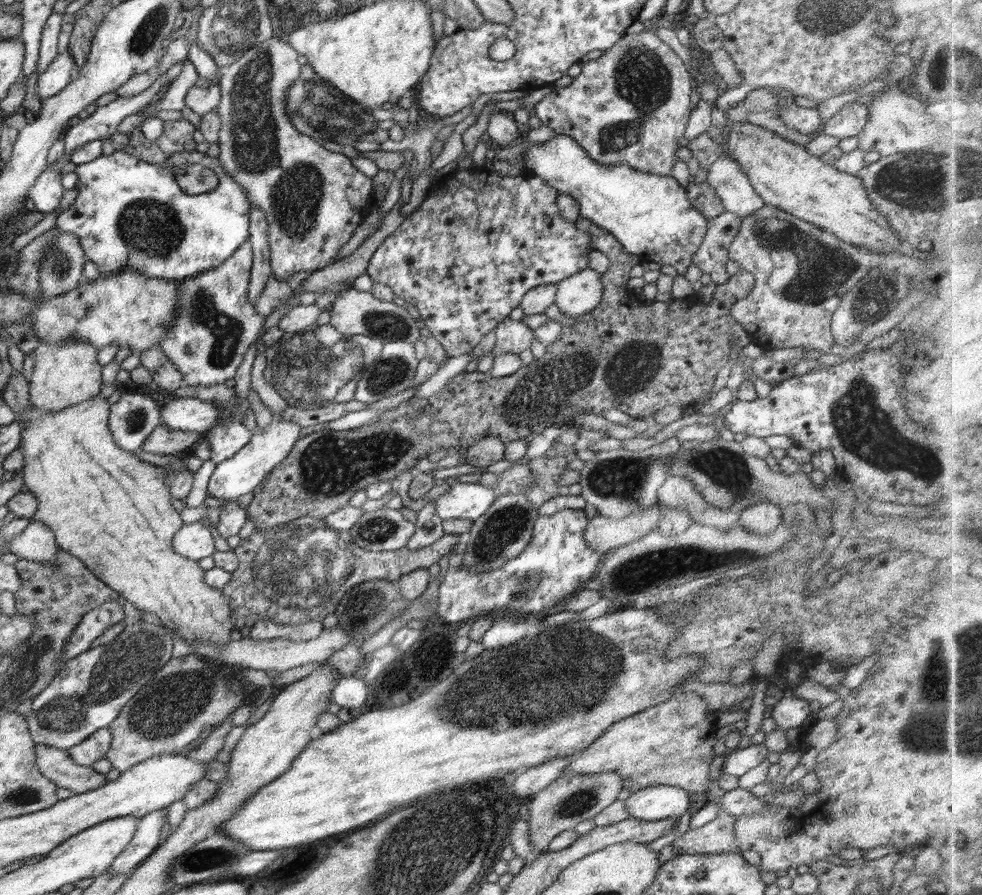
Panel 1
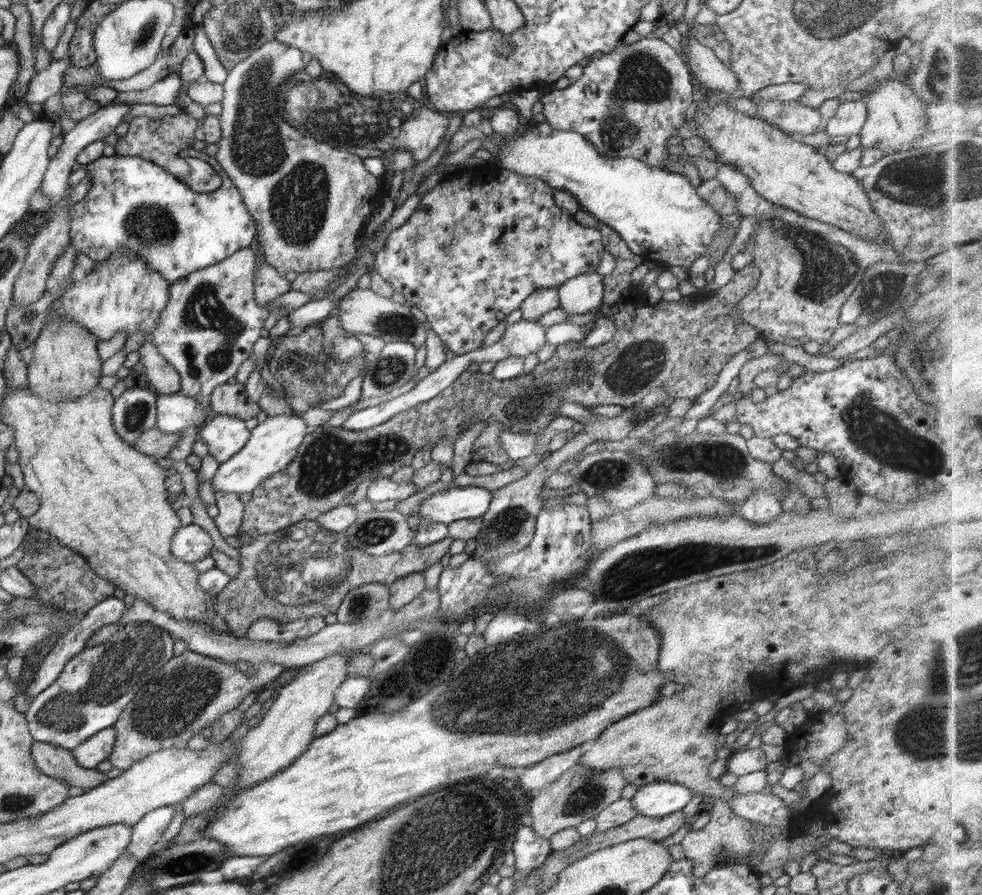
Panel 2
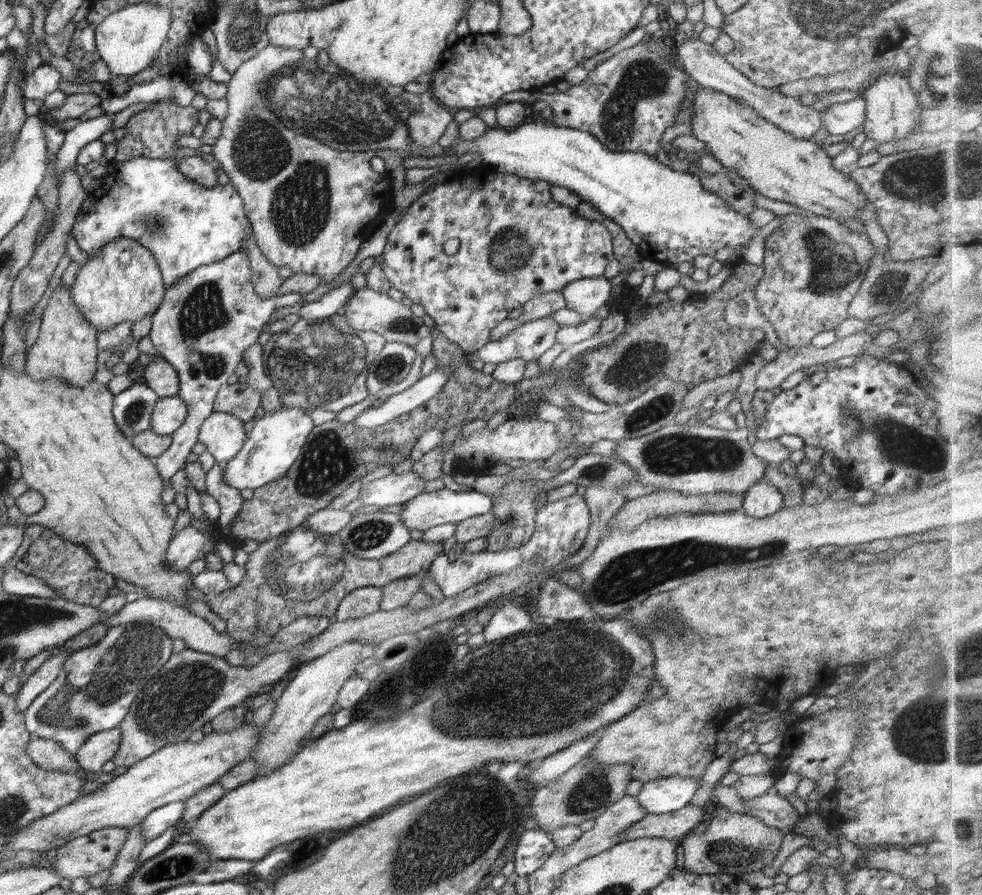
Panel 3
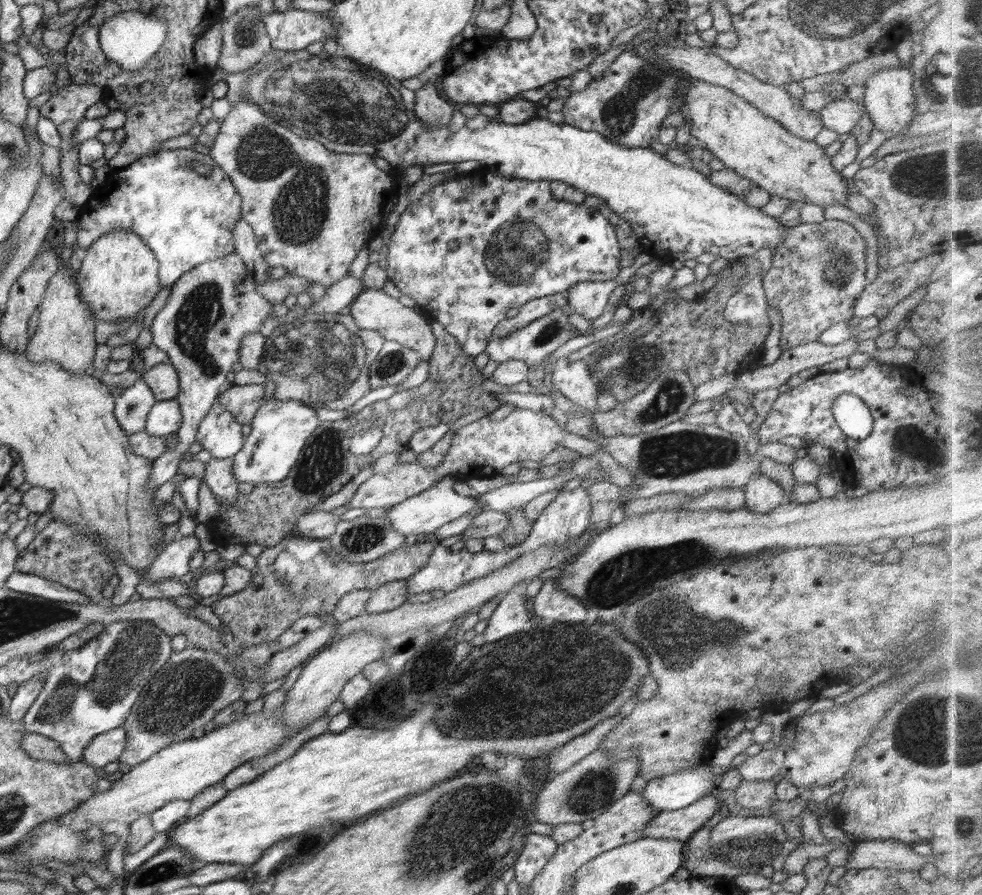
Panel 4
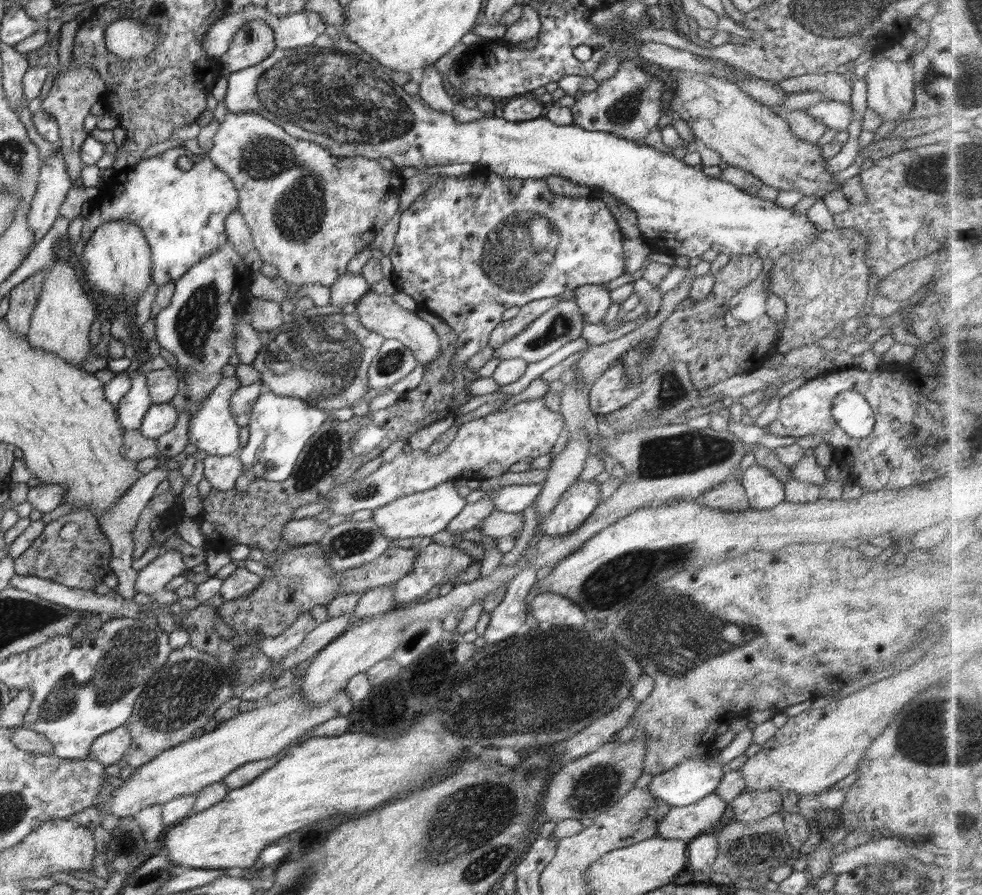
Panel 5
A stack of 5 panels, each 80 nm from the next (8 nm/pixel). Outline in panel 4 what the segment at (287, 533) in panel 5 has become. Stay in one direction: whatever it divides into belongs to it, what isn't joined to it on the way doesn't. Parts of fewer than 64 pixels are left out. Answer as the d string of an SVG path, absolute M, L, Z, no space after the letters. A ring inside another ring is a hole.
M312 511L298 517L295 529L291 534L328 539L334 534L340 521L340 517L330 511Z

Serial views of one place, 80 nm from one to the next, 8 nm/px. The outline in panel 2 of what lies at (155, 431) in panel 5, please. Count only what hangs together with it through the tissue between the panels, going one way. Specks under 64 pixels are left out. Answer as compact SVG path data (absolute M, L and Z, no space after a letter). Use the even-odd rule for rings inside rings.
M176 394L157 395L156 427L166 434L182 433L186 428L202 427L208 417L203 406L195 398Z

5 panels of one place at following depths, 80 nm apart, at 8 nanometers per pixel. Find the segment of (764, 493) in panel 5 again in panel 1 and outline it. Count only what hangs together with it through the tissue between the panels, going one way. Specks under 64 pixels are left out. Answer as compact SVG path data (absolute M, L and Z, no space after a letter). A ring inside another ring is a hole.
M762 501L762 503L756 503L742 510L738 523L748 532L760 536L771 534L779 524L782 524L781 509L768 501Z

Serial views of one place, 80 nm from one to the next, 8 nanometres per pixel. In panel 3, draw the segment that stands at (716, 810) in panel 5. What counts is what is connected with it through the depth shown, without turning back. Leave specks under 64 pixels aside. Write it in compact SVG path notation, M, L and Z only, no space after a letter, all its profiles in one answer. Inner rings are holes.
M684 806L668 814L647 814L623 830L622 841L636 840L637 838L664 838L674 841L678 837L685 838L691 830L704 820L706 814L704 806Z

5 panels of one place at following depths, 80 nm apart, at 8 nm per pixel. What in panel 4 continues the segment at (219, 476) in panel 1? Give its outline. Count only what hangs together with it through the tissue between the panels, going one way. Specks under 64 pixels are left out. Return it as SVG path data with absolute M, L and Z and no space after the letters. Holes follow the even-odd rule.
M263 398L252 423L249 424L252 430L243 448L233 457L234 479L238 482L248 482L254 488L263 483L286 480L297 464L308 438L322 424L315 409L303 402Z

